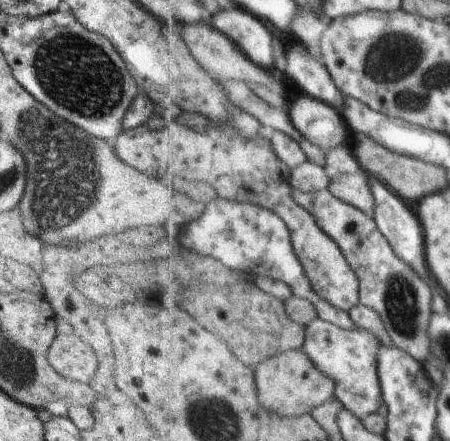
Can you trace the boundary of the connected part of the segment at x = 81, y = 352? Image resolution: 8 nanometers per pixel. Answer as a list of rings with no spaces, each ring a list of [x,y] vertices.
[[[72,333],[57,334],[47,348],[46,359],[54,373],[71,382],[88,384],[97,369],[91,346]]]

